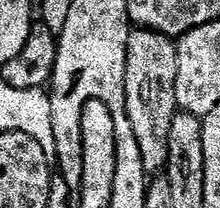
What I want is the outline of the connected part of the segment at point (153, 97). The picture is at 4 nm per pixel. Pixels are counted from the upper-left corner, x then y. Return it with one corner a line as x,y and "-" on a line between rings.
140,28
131,35
126,72
126,100
135,142
140,145
147,171
160,170
170,155
172,123
178,113
178,87
182,77
182,50
171,37

